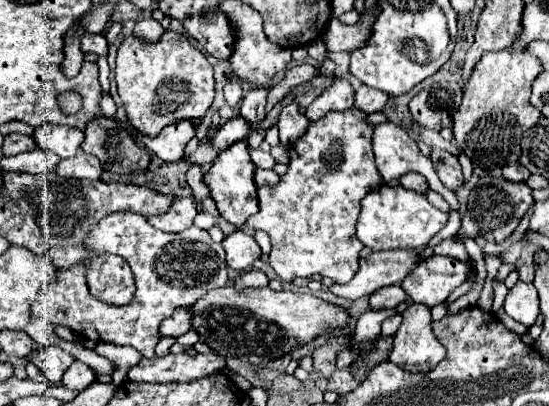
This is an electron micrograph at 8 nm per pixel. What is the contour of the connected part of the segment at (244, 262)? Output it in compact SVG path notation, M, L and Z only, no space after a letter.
M237 229L235 233L231 233L223 239L223 249L227 253L227 257L225 257L227 265L235 271L249 269L253 265L253 261L261 257L261 247L253 239L253 235L245 233L241 229Z

